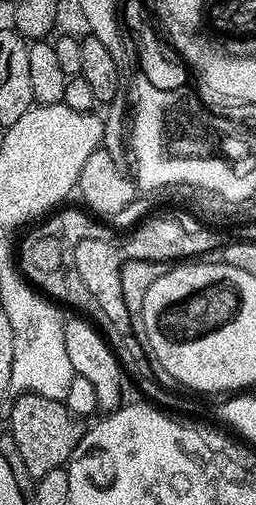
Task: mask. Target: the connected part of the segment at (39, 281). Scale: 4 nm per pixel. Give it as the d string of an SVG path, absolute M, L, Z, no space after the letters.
M65 209L52 213L46 220L40 221L34 229L37 233L47 236L47 232L59 232L59 226L79 228L79 232L83 232L79 240L79 260L71 260L71 262L45 262L45 258L37 260L35 244L33 244L33 258L31 258L31 240L27 233L24 233L18 243L19 250L17 246L17 265L23 277L32 286L42 291L48 299L64 307L76 306L80 310L76 311L90 319L99 333L107 339L112 352L115 353L115 359L123 367L124 375L130 381L132 378L139 385L140 392L144 394L140 395L160 407L167 408L173 399L173 394L159 386L154 378L153 369L150 368L152 357L149 351L142 347L143 338L140 331L125 308L119 271L126 262L154 264L165 258L195 260L200 256L210 255L207 254L210 250L218 251L222 247L225 241L224 235L219 235L222 233L218 229L208 226L206 222L197 220L192 214L186 212L155 212L142 219L134 228L120 232L96 220L82 209L79 209L80 211Z

